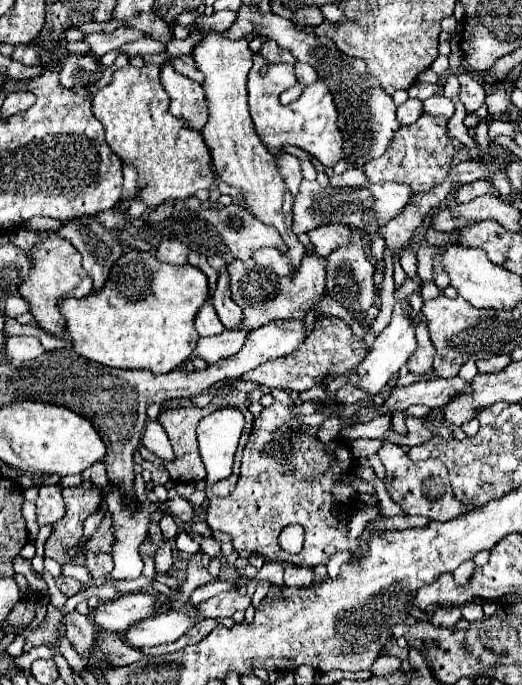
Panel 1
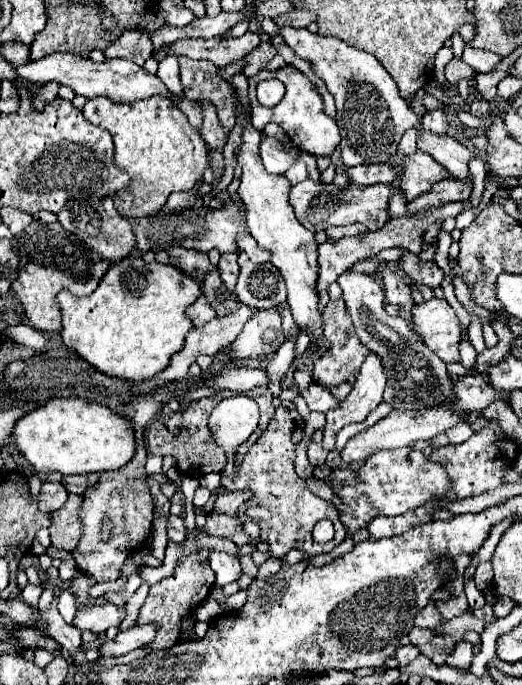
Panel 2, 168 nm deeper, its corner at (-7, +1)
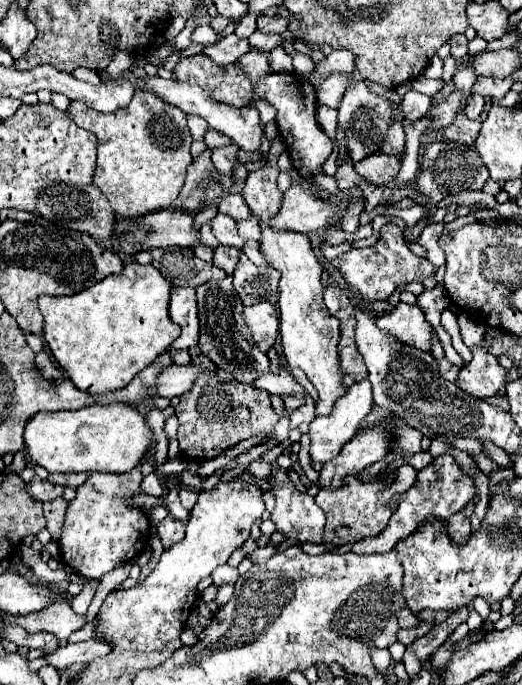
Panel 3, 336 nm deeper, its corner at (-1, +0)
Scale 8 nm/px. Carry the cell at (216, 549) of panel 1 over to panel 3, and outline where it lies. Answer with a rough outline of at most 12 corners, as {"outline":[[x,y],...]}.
{"outline":[[220,565],[212,573],[214,585],[234,585],[238,571]]}

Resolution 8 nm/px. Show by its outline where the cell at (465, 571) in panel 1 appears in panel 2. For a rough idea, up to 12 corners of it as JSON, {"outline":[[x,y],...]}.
{"outline":[[466,594],[436,600],[444,620],[468,610]]}

